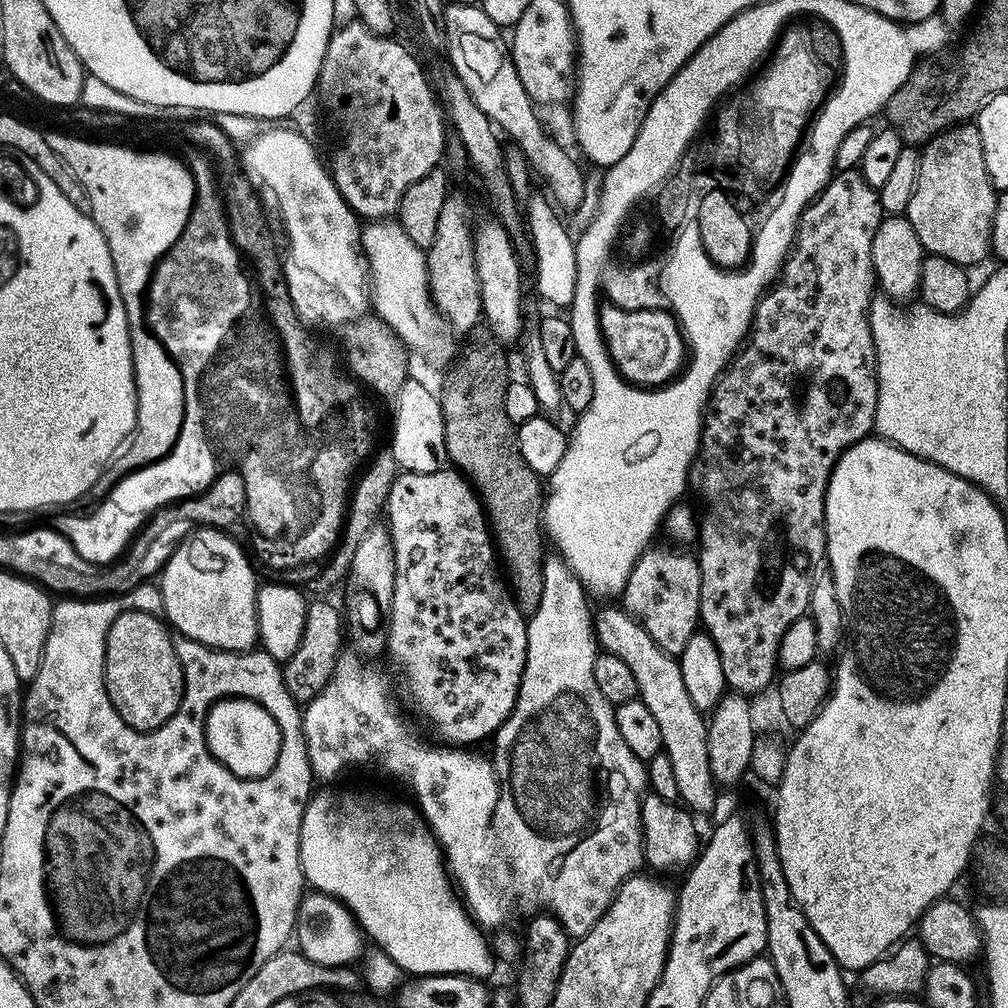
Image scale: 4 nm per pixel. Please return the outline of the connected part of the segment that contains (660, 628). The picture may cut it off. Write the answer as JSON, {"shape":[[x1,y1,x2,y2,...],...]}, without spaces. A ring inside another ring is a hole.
{"shape":[[649,547,638,559,630,570,630,578,624,587,622,604,637,623,648,632,649,636,663,650,679,649,693,635,692,620,694,621,700,614,700,565,695,559,683,556,680,552,675,552,672,548]]}

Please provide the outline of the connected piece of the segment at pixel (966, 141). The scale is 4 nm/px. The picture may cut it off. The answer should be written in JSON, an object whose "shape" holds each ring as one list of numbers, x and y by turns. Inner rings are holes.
{"shape":[[975,123,956,124,933,136,927,144,919,149,918,178,914,186,914,194,910,194,906,213,910,226,914,226,914,234,918,234,918,242,925,253,950,258,950,262,958,262,965,266,973,266,984,255,989,255,992,238,992,219,996,213,997,189,992,186,992,179,986,170,986,158,982,150,982,138]]}

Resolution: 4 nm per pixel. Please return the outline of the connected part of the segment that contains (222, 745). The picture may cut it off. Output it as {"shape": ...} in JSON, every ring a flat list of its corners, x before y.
{"shape":[[214,696,214,708,207,715,204,732,212,756,236,776,262,777,277,764,281,742,278,726,266,710,256,708,250,702]]}

